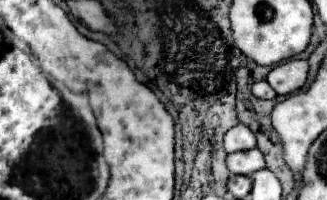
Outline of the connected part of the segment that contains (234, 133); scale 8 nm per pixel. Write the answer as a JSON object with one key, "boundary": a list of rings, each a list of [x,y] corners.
{"boundary":[[[238,124],[234,128],[230,128],[224,136],[224,150],[226,152],[238,152],[238,150],[252,150],[256,146],[256,138],[254,138],[254,132],[244,126],[244,124]]]}

